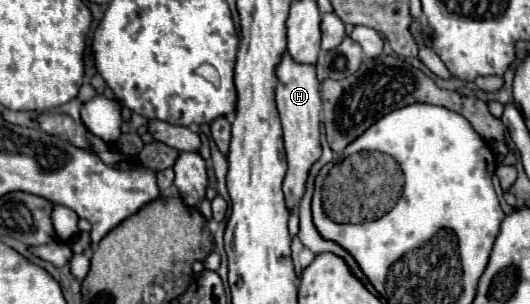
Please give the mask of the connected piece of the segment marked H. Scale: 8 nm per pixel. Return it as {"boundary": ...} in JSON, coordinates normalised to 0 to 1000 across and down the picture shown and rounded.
{"boundary":[[[532,174],[532,194],[521,214],[521,253],[525,253],[521,339],[532,391],[536,490],[543,523],[543,569],[536,589],[536,648],[540,648],[540,674],[551,688],[551,681],[562,681],[574,641],[581,556],[604,516],[604,359],[608,359],[604,273],[596,260],[592,214],[558,207],[543,174]]]}

